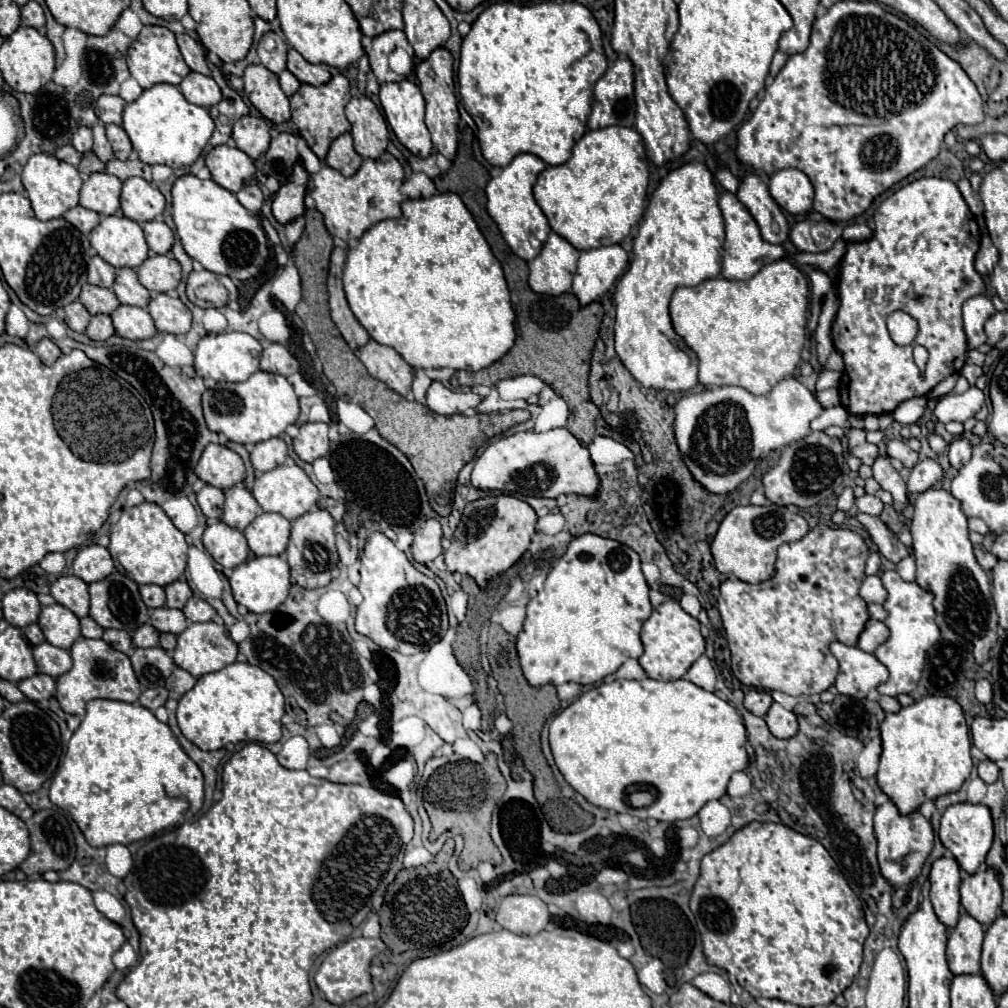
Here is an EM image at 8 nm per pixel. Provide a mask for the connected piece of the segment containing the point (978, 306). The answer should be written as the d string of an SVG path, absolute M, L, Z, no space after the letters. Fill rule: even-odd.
M986 295L970 297L964 303L962 315L964 315L964 331L966 331L966 337L968 337L968 349L976 349L986 341L984 323L994 313L996 313L996 309Z

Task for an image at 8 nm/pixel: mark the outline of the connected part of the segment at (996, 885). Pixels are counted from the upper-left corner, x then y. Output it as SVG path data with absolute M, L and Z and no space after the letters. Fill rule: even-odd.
M982 865L976 873L964 875L960 885L962 907L982 925L990 925L1000 913L1002 887L996 867Z

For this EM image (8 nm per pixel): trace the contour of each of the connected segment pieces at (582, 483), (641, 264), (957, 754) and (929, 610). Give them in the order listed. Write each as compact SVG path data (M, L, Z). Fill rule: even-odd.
M552 429L546 433L514 433L488 445L476 459L472 469L472 487L482 491L504 491L522 497L558 497L558 495L590 495L598 491L598 475L590 463L588 449L568 429Z
M684 163L678 169L666 173L650 197L638 235L634 237L628 271L620 277L614 291L616 353L622 359L624 367L644 387L664 389L664 391L688 391L698 383L696 379L698 369L694 363L690 363L690 355L684 341L672 329L668 305L676 287L696 287L702 281L720 275L722 243L724 243L724 221L718 209L718 189L714 183L714 175L706 167L706 163Z
M926 695L898 713L888 713L880 723L880 733L882 757L876 781L904 815L928 799L956 791L972 771L970 731L962 705L954 697Z
M882 571L882 573L878 573L878 577L882 579L884 589L888 591L888 597L882 605L888 611L884 625L890 629L890 637L882 645L878 645L874 651L876 659L882 661L890 671L888 681L878 685L878 691L882 695L896 697L900 693L914 691L914 687L918 685L918 679L920 679L920 673L924 667L924 659L926 659L926 651L938 641L940 629L934 621L936 609L932 605L934 595L930 591L922 589L916 581L912 581L912 583L904 581L896 571Z

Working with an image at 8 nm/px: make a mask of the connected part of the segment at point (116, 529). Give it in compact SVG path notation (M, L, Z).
M140 503L136 507L124 509L118 523L112 525L108 551L116 555L126 575L138 585L170 585L184 575L188 541L180 533L170 517L156 503Z

